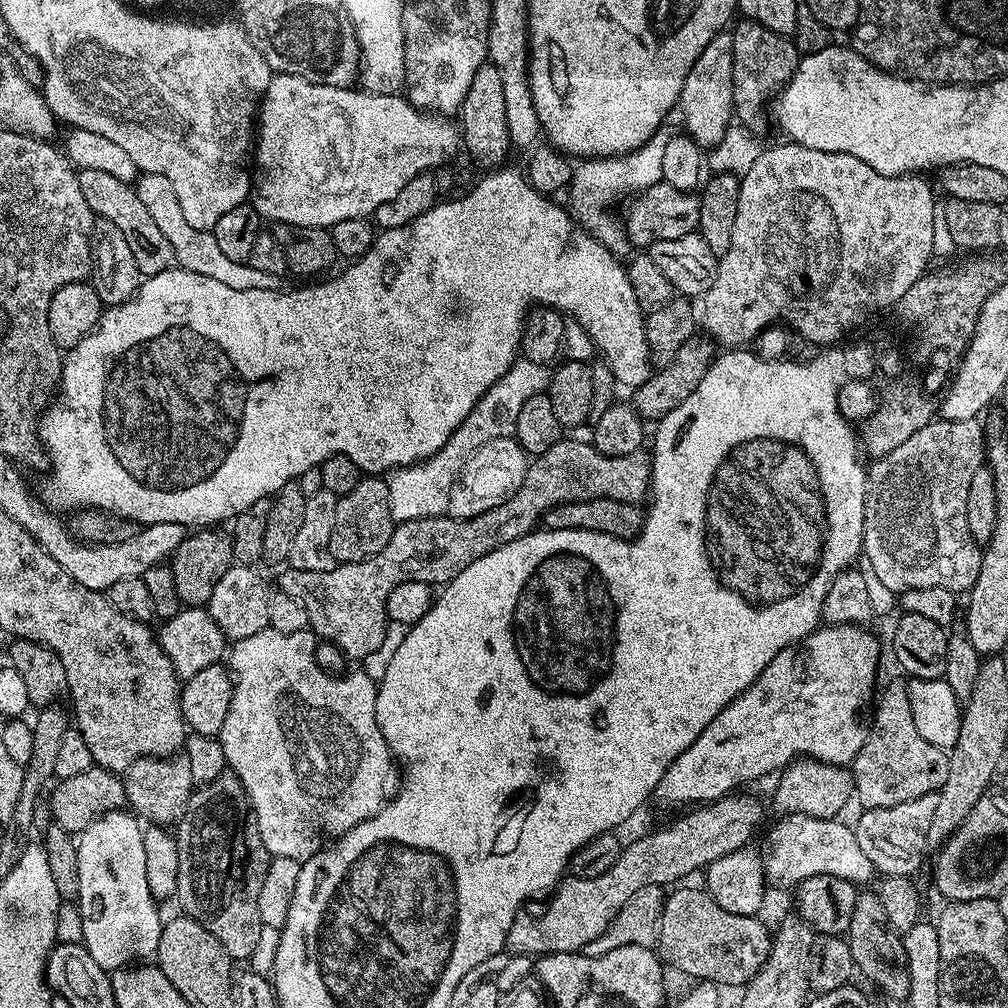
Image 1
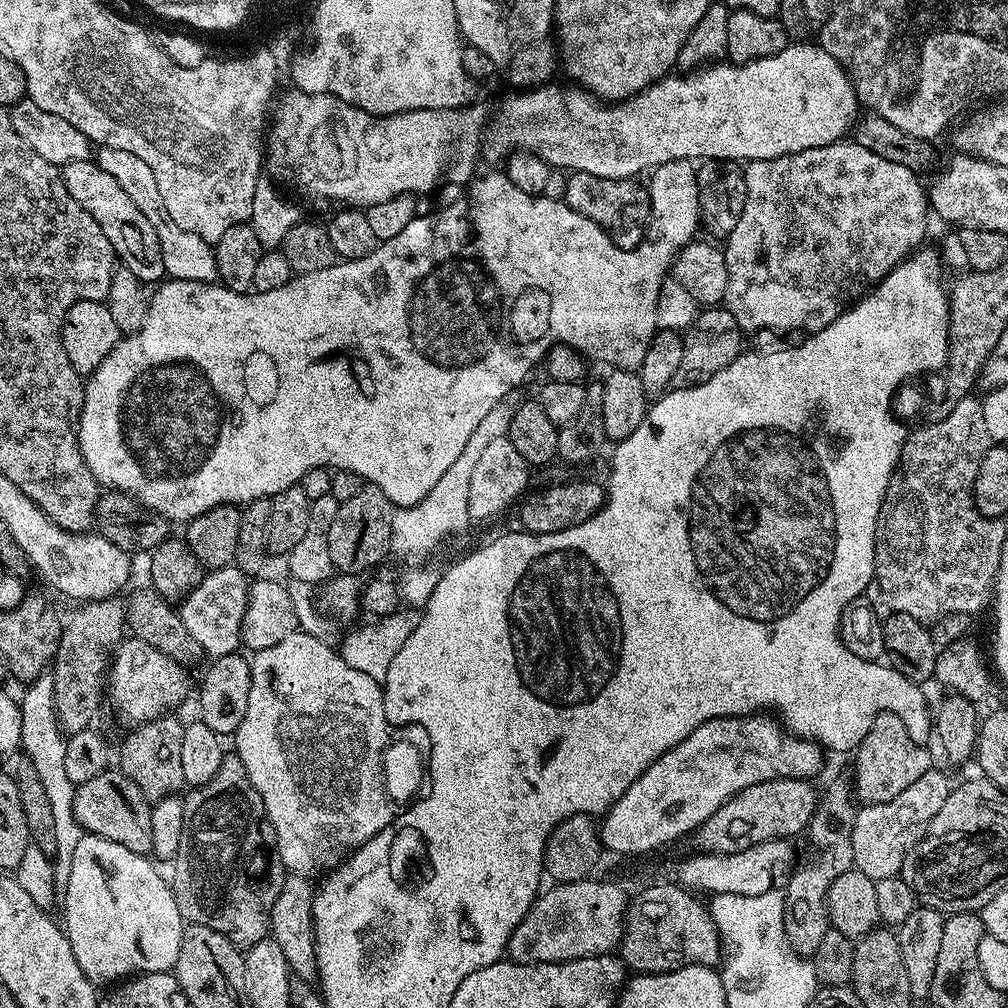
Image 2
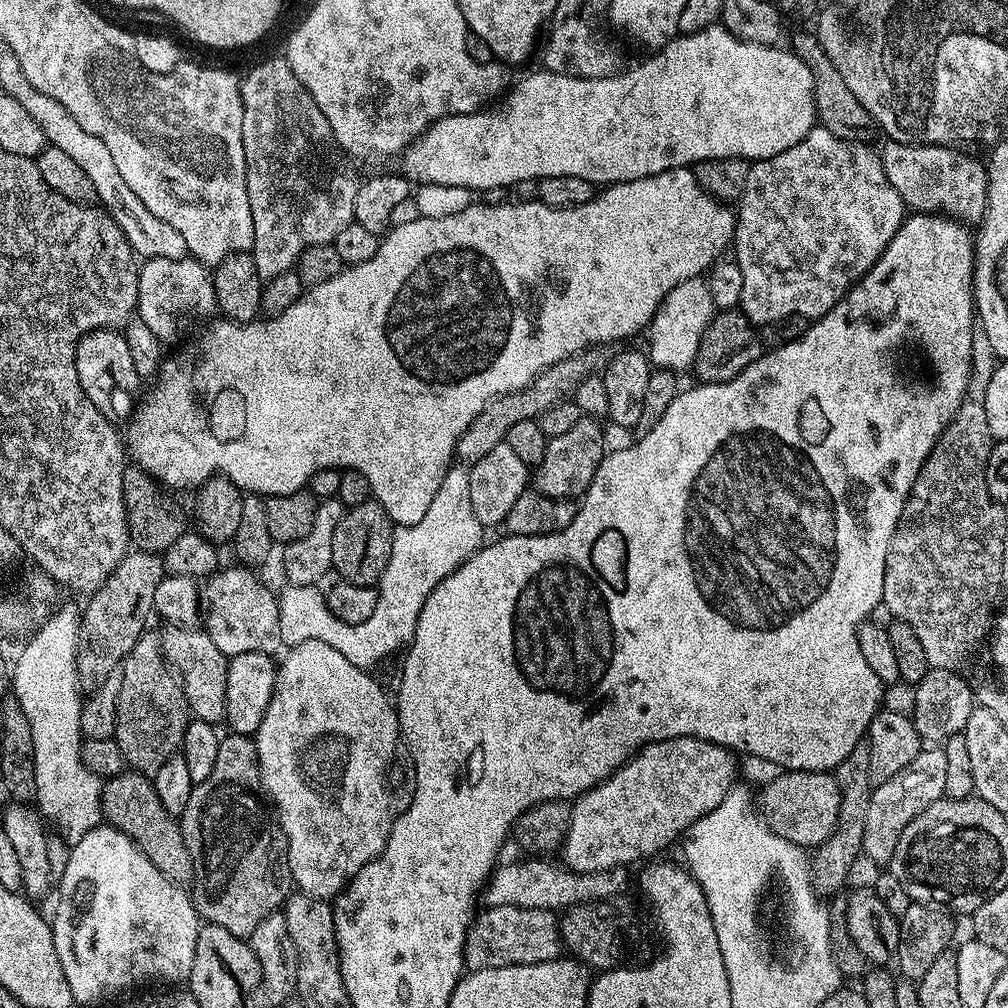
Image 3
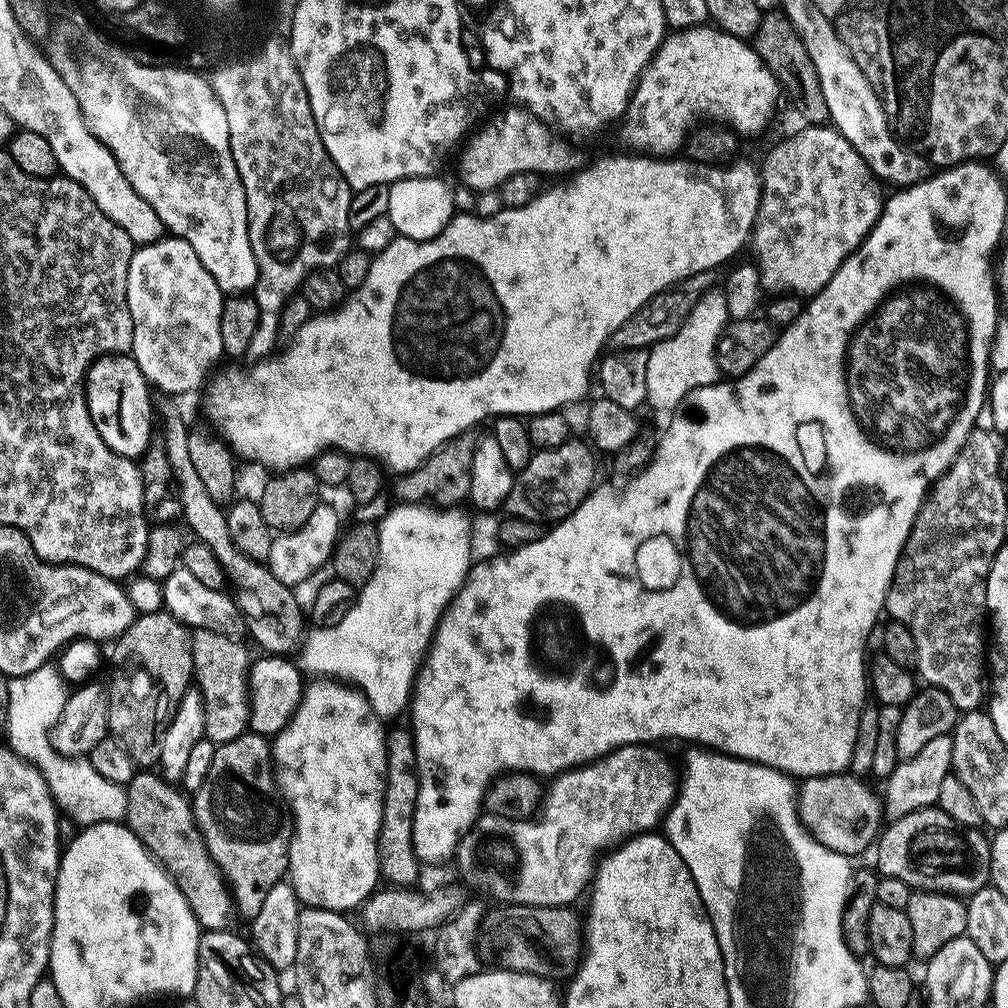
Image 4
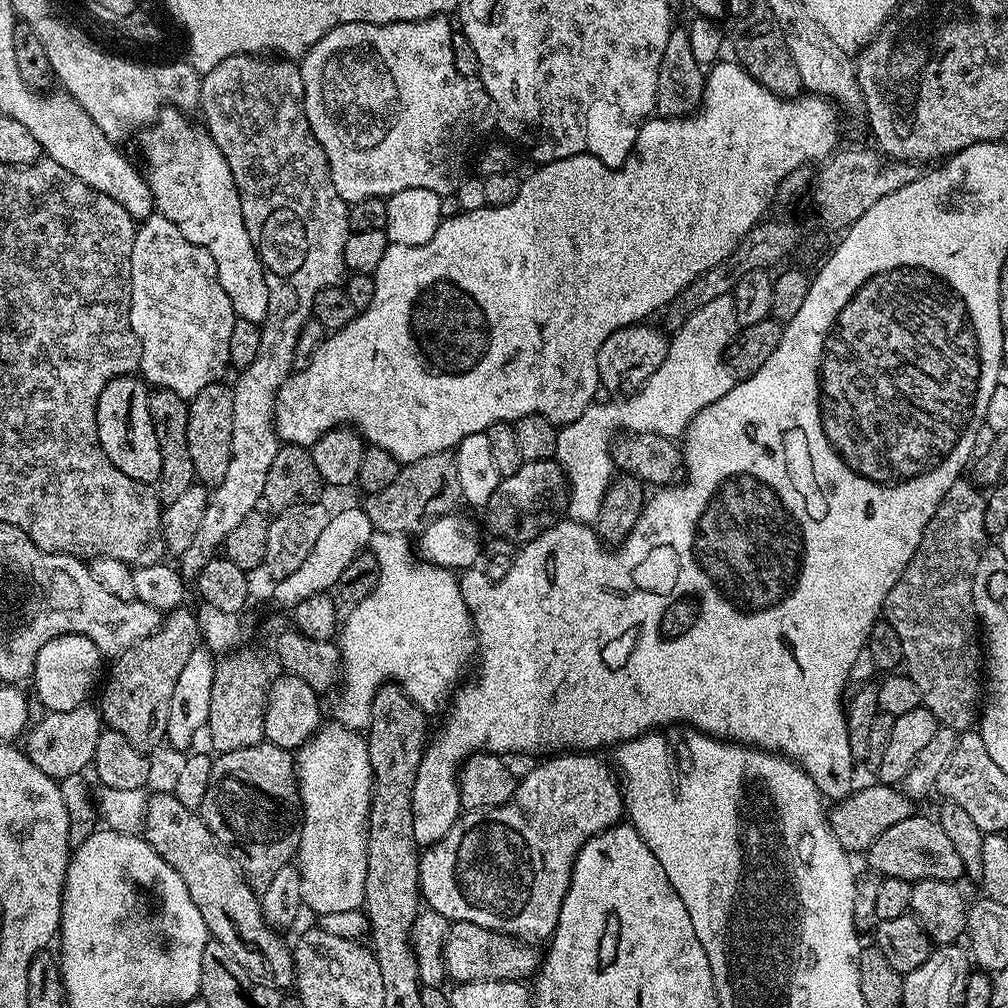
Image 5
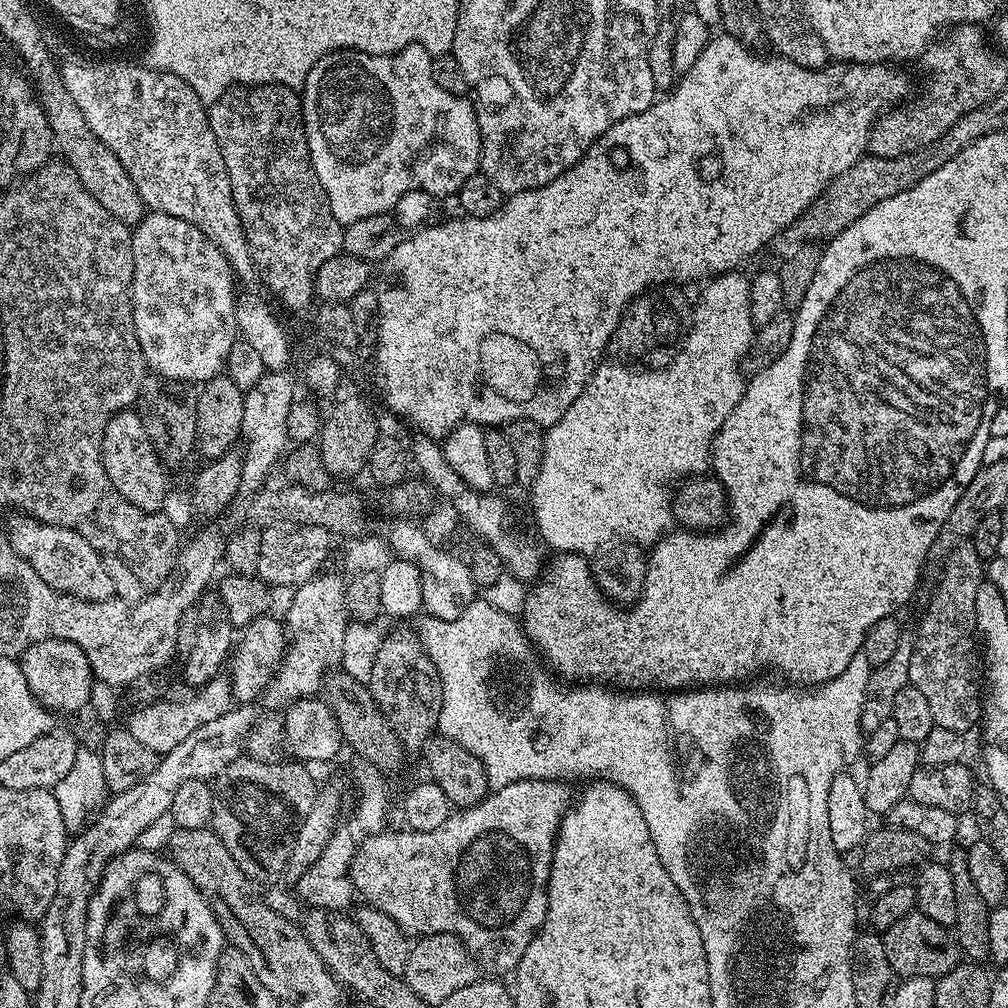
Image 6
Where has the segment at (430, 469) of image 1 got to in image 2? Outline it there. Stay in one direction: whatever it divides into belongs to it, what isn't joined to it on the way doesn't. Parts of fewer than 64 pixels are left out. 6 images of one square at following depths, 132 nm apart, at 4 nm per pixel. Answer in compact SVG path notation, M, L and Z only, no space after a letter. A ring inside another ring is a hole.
M505 402L494 406L482 422L478 422L474 434L470 434L462 454L458 454L458 459L442 474L442 478L430 489L430 494L422 498L409 508L396 508L392 513L392 547L391 551L400 556L409 556L412 560L420 560L423 556L428 556L443 540L448 540L451 536L456 536L464 527L470 524L468 519L468 502L470 500L470 474L478 462L478 458L488 449L497 438L508 435L510 430L510 418L514 411L511 403Z

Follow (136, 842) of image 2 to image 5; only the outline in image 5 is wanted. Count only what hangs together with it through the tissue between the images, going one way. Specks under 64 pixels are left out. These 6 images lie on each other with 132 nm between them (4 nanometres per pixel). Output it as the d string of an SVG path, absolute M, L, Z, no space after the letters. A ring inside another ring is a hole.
M171 791L149 795L142 836L176 871L178 878L186 882L186 890L190 890L190 898L194 898L202 922L206 922L209 937L226 946L257 980L277 990L291 989L294 965L289 945L284 945L280 937L283 935L264 921L259 895L244 881L239 866L221 848L199 811L182 806Z

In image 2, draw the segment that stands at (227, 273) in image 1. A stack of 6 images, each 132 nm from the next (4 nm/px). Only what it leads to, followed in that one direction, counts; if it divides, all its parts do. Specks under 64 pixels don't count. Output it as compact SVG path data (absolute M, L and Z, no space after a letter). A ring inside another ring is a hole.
M101 147L95 153L94 159L98 166L102 166L102 170L106 170L106 174L118 180L118 186L122 186L126 194L130 194L134 206L138 206L138 210L142 210L142 214L150 218L150 226L154 226L162 248L165 273L173 280L213 283L218 277L215 247L206 243L202 238L198 238L198 234L190 234L182 230L170 219L162 206L162 194L158 194L158 182L154 182L154 173L150 171L150 166L146 166L146 162L138 158L138 154L130 154L130 150Z

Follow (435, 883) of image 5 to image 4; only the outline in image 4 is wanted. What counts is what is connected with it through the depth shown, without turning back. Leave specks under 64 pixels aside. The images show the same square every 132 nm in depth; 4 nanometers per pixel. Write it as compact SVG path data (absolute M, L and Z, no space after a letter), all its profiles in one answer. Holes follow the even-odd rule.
M647 743L627 744L625 748L615 748L607 756L601 756L599 760L592 761L591 764L581 764L578 768L573 768L571 772L562 772L547 785L546 795L542 805L542 811L538 818L529 818L526 820L511 820L505 816L494 816L491 814L481 815L480 819L473 824L471 830L460 840L460 847L457 848L454 857L455 863L460 863L460 868L476 884L482 884L486 891L494 899L500 900L501 905L513 906L521 904L522 906L550 906L551 908L563 908L565 906L575 905L576 899L580 895L585 895L586 889L591 885L598 867L598 861L609 850L621 845L625 840L631 840L632 837L641 834L648 834L653 831L652 828L661 823L668 815L668 809L672 807L678 796L678 772L672 769L672 764L659 752L659 747L649 746Z

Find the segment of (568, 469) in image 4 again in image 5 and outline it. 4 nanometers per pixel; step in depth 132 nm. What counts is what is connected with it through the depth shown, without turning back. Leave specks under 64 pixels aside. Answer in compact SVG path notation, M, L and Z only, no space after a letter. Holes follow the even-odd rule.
M555 459L529 460L520 467L518 474L510 474L501 479L483 516L492 536L500 536L503 540L523 546L561 519L569 499L570 484L563 467Z

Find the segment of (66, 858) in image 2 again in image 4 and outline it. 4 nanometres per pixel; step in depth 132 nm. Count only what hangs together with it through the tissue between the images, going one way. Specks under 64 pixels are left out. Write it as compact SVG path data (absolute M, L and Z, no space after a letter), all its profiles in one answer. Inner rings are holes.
M47 662L26 675L10 678L10 711L7 714L7 745L32 764L43 776L57 809L79 827L117 823L126 808L125 787L102 777L87 757L67 756L52 744L51 731L60 720L65 702L70 695L67 681L59 667Z

